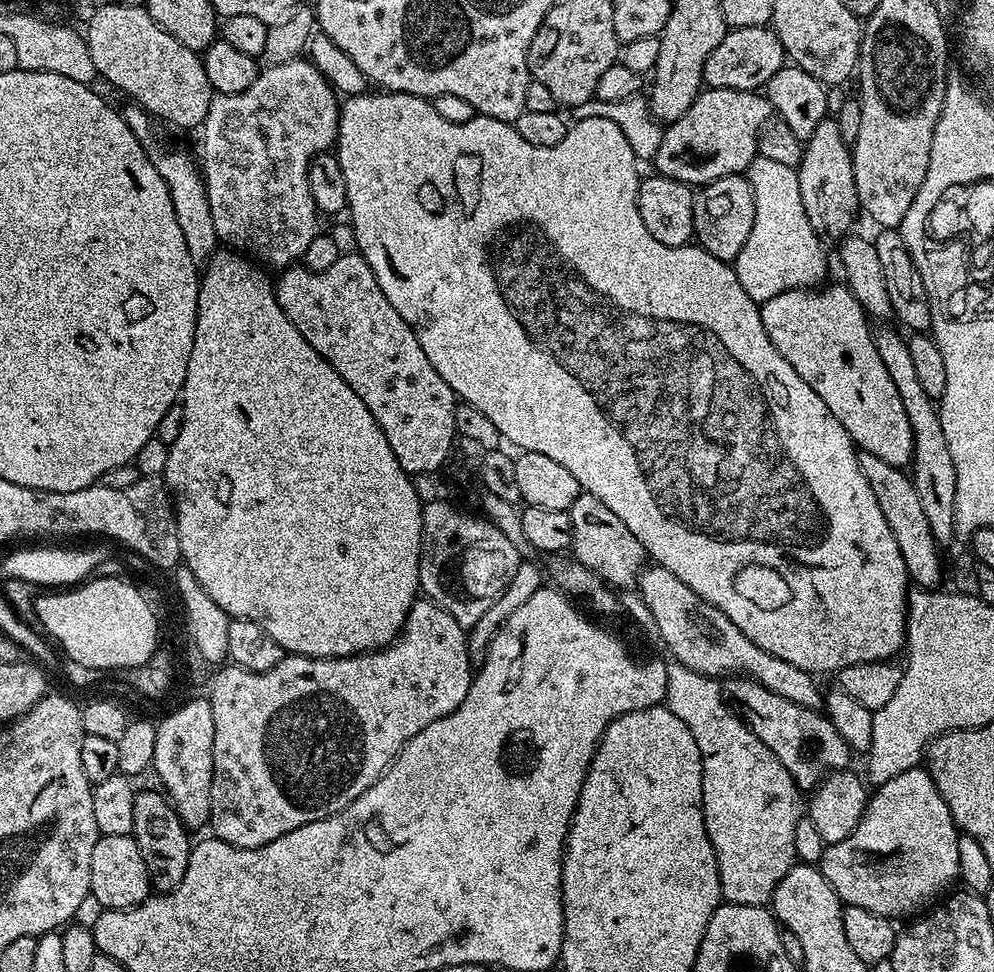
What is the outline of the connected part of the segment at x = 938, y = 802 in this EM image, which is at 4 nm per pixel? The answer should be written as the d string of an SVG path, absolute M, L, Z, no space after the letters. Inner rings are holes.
M923 767L907 768L902 774L890 778L890 782L879 785L875 791L864 805L858 826L849 836L842 838L842 842L825 847L818 867L826 882L830 882L838 898L847 907L862 906L862 910L870 910L889 918L912 918L921 910L927 909L937 899L935 896L951 880L955 881L959 877L958 842L961 833L952 821L942 794L938 794Z

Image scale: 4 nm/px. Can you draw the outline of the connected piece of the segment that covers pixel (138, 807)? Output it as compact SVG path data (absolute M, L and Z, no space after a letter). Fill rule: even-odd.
M137 791L134 798L134 826L132 836L138 850L142 850L142 858L150 873L150 884L160 892L169 892L182 882L188 865L188 855L192 852L192 844L188 840L189 833L178 814L172 808L167 796L161 791Z

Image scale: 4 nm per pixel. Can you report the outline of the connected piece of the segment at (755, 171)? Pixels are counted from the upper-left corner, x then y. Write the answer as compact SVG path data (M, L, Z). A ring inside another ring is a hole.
M760 154L747 169L746 179L756 199L756 209L750 234L734 261L742 290L752 300L763 302L783 292L816 286L828 272L828 260L820 245L821 237L810 226L810 218L806 218L797 169Z

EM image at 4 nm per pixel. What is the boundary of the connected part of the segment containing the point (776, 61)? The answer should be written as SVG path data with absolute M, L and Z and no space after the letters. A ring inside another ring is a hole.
M771 27L733 28L725 31L722 42L714 46L710 58L704 63L704 84L708 88L725 88L735 92L763 89L778 70L786 66L786 53L782 42Z

